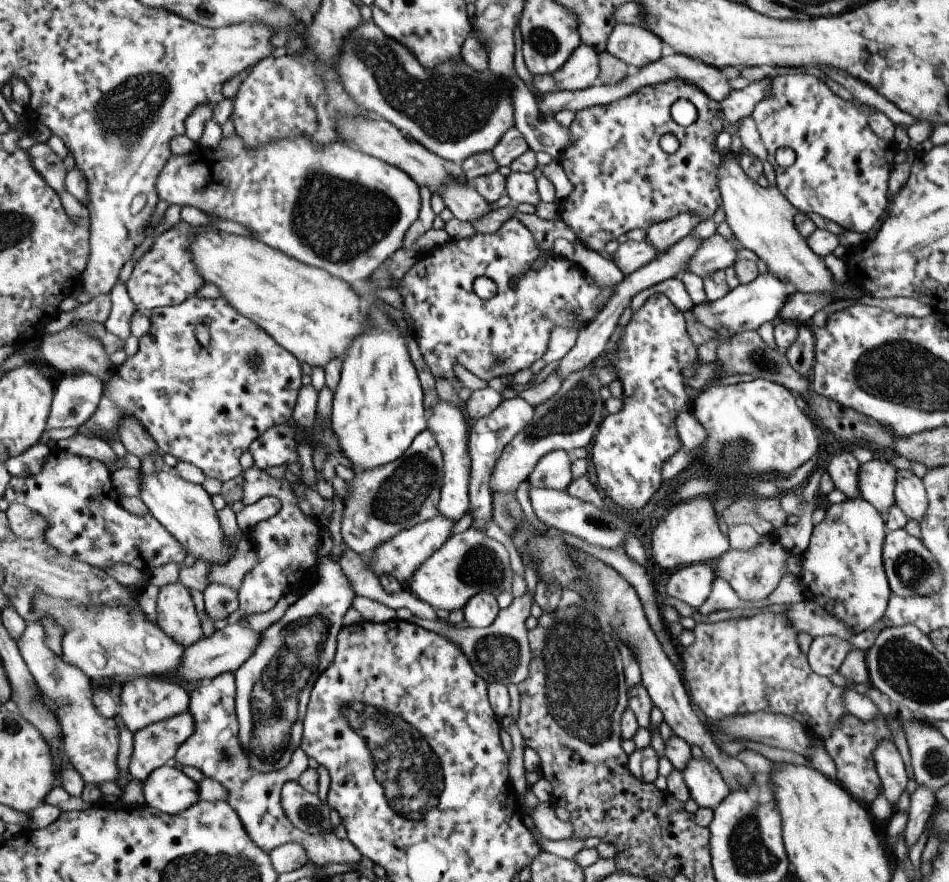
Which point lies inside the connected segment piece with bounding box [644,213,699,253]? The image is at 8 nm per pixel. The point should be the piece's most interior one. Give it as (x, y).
(662, 235)

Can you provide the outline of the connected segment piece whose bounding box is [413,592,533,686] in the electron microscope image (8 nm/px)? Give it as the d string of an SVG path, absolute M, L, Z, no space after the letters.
M526 592L523 596L513 599L510 605L501 608L495 620L483 628L453 625L449 619L443 618L443 622L433 622L427 619L419 619L416 616L415 624L436 632L453 641L464 651L465 658L472 665L472 669L486 683L499 683L503 686L519 684L528 675L530 661L530 648L526 637L525 621L529 616L529 606L533 602Z

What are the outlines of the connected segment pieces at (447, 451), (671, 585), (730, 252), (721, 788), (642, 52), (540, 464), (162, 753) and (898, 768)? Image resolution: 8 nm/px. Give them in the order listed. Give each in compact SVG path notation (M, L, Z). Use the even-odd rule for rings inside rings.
M440 400L435 408L427 415L428 429L433 431L441 450L444 451L445 482L440 502L441 515L459 522L468 509L468 480L470 477L470 455L468 454L468 432L470 420L464 409L450 401Z
M695 563L669 573L665 592L698 609L709 596L716 574L711 563Z
M715 233L696 248L689 262L686 264L686 270L705 278L712 275L715 271L724 270L732 266L736 260L740 243L734 240L734 243L727 242L725 238Z
M689 759L681 771L690 799L698 808L712 809L728 795L728 786L724 783L718 768L704 760Z
M617 23L606 40L606 51L622 60L632 71L655 62L660 57L661 40L649 29Z
M562 450L545 453L532 468L526 481L531 487L565 491L572 481L570 460Z
M189 712L133 734L130 776L144 783L154 770L172 763L180 746L189 740L195 729L196 719Z
M879 741L872 755L876 774L880 778L882 795L890 805L895 805L907 784L905 764L897 747L889 741Z

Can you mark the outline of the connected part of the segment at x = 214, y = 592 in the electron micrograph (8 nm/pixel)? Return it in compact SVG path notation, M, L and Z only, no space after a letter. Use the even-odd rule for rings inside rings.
M211 583L204 590L206 613L212 620L225 620L240 608L239 591L219 583Z

